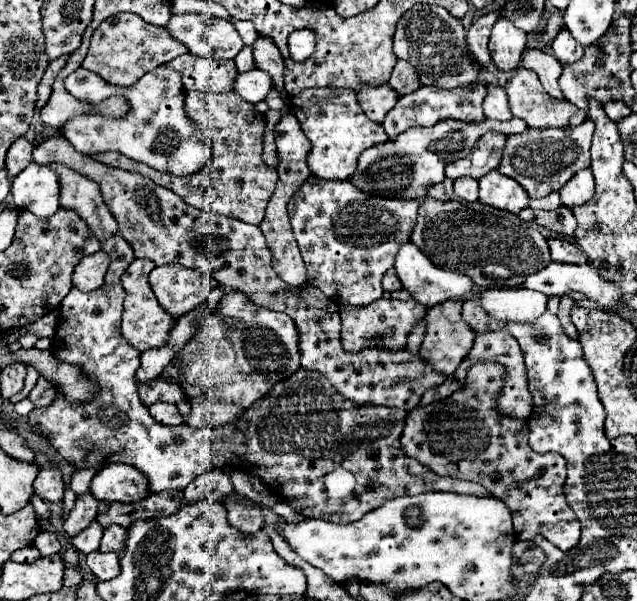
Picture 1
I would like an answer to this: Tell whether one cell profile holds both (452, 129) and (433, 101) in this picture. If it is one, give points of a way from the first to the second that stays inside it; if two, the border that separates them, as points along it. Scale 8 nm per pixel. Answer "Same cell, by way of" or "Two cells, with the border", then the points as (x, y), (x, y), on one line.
Two cells, with the border (389, 139), (399, 136), (402, 132), (405, 132), (405, 129), (413, 128), (414, 126), (430, 127), (443, 119), (471, 122), (484, 121), (486, 118)

